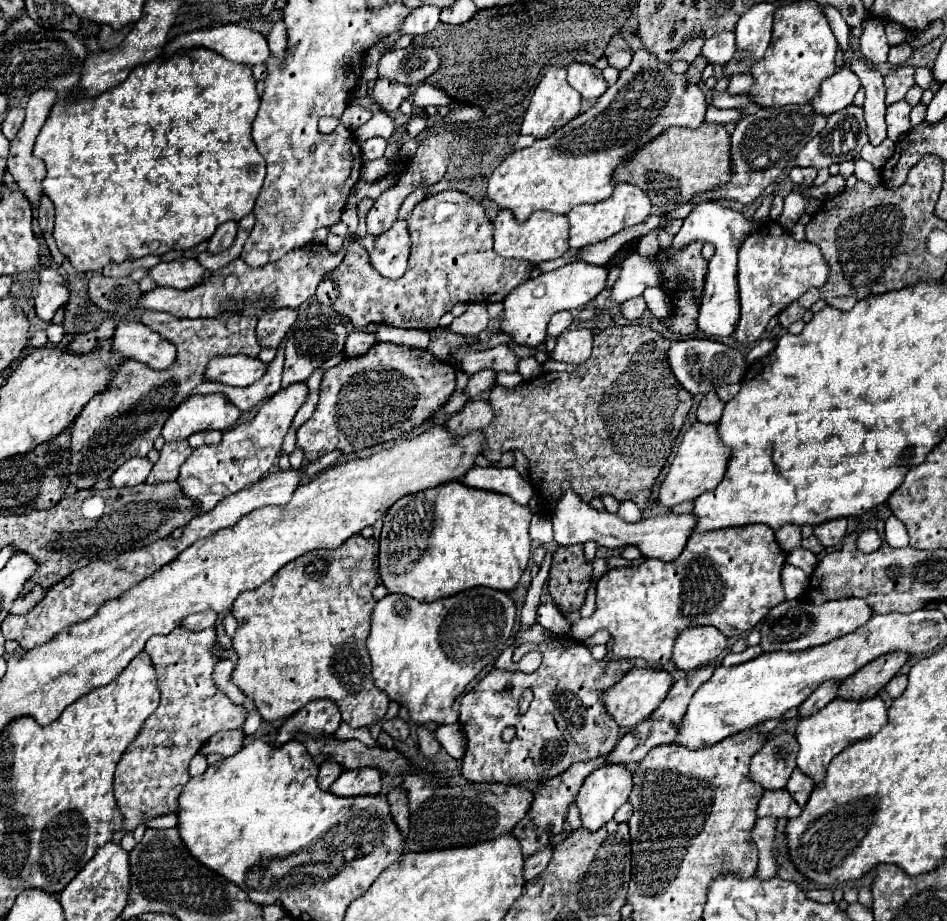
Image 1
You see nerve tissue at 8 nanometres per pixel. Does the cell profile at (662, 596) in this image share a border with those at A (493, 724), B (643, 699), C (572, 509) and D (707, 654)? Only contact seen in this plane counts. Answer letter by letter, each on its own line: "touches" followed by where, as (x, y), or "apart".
A: touches (621, 659)
B: touches (651, 665)
C: touches (676, 557)
D: touches (698, 625)

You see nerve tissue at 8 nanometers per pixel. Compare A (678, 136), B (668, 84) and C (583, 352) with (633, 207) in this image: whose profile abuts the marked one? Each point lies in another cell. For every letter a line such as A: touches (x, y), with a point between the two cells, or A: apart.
A: touches (637, 187)
B: touches (592, 203)
C: apart

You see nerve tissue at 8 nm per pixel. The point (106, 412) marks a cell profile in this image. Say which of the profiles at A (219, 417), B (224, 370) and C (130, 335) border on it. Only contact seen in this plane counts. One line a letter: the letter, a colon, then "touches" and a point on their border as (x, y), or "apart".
A: touches (173, 411)
B: touches (226, 355)
C: touches (165, 339)

